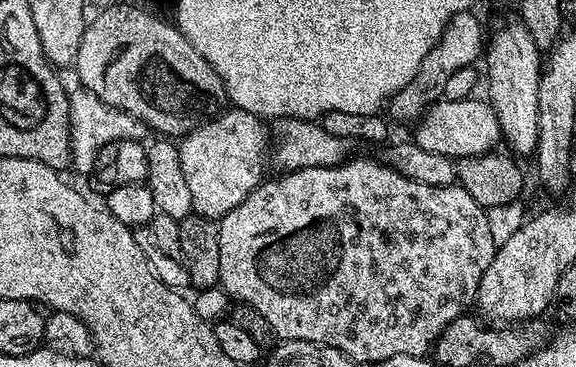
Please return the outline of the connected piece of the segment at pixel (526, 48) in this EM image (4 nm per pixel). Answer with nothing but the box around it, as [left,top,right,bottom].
[483,20,543,156]

